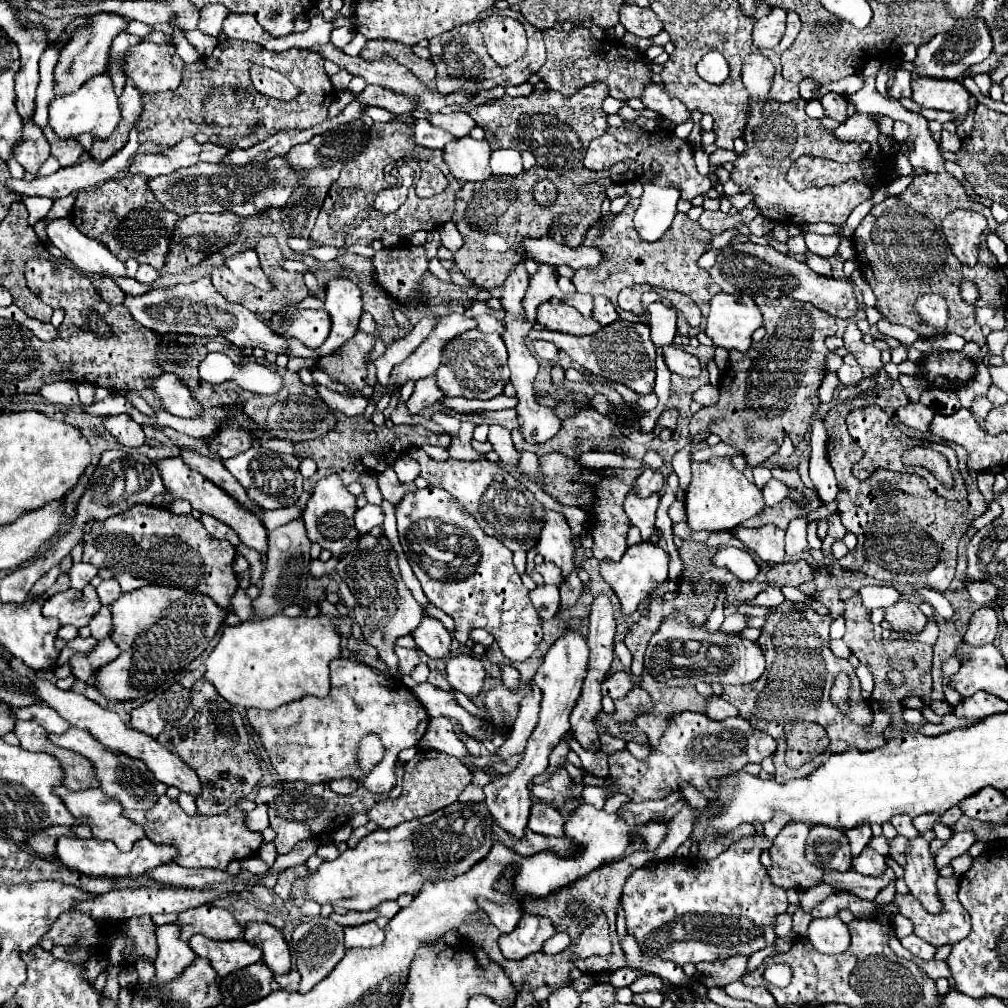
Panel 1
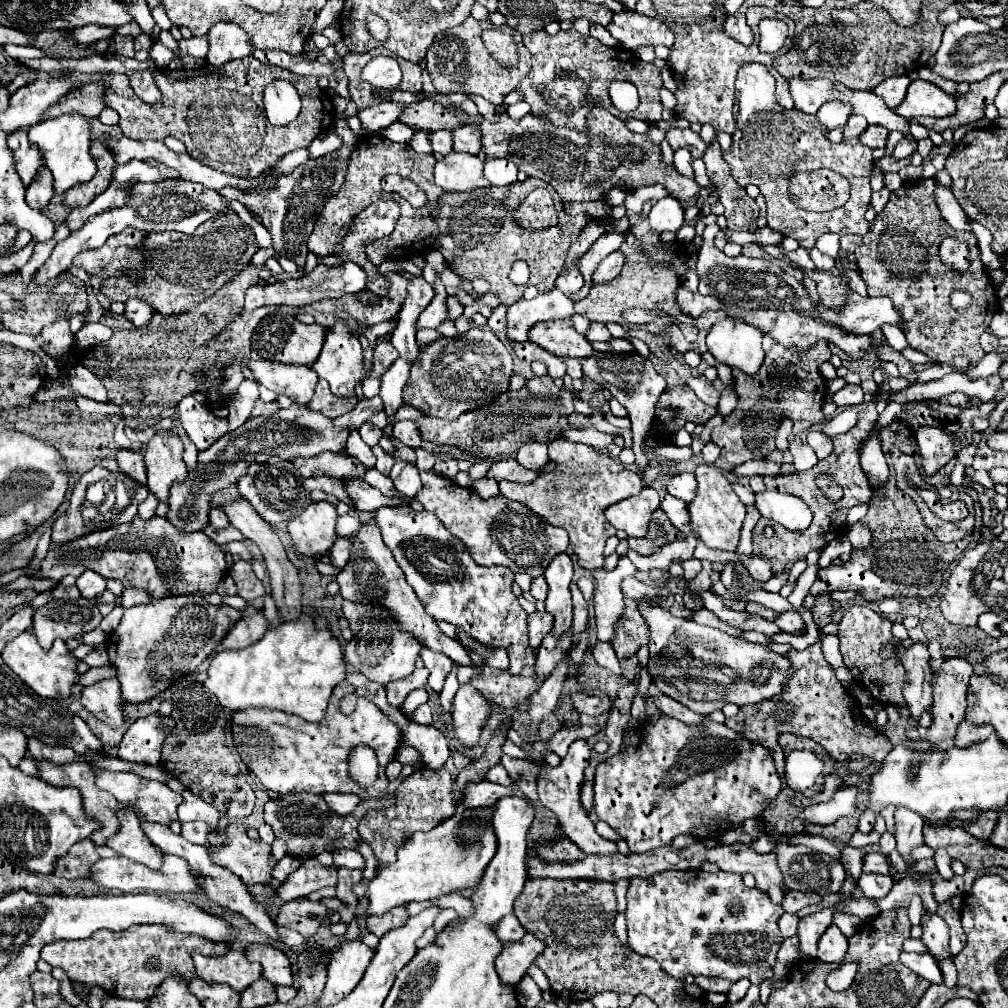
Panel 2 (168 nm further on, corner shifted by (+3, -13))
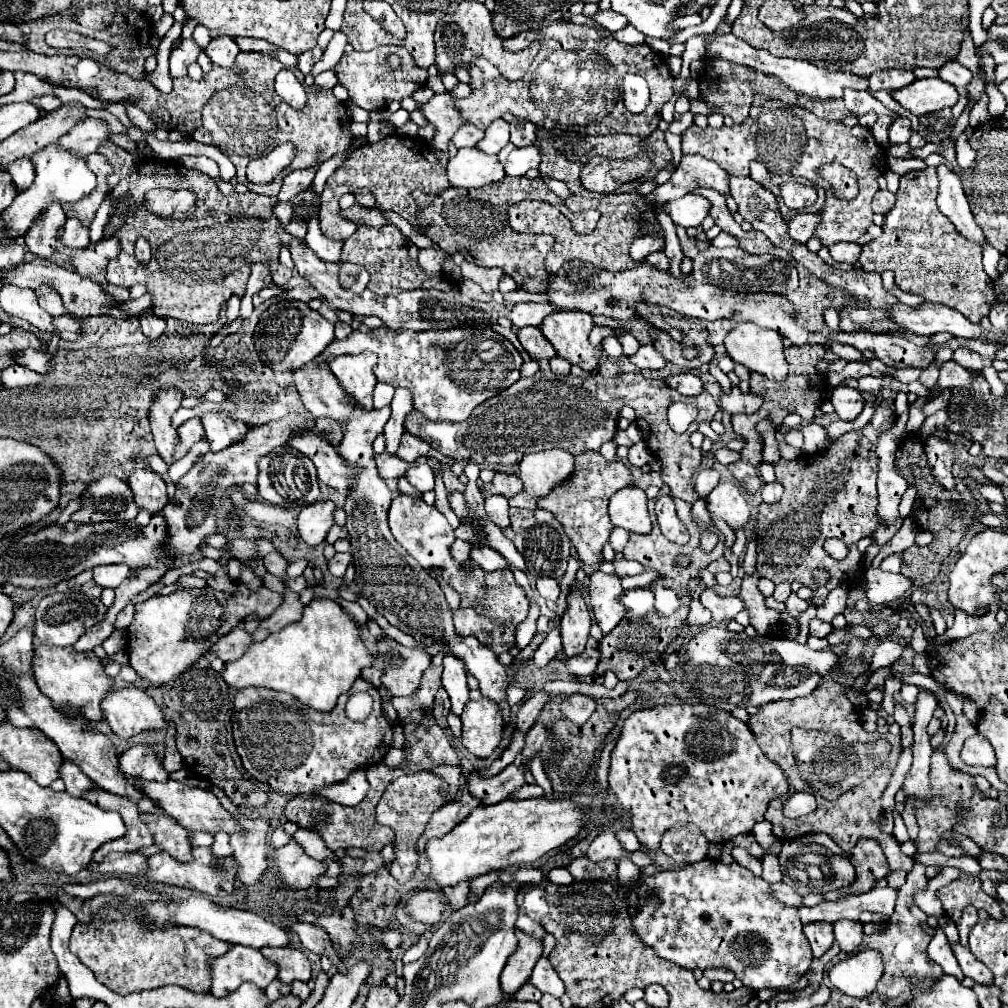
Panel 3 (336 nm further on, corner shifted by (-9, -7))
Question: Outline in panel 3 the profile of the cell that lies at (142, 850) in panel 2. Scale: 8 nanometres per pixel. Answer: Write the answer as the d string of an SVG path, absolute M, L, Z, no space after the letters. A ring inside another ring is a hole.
M141 814L141 820L149 826L155 846L163 852L177 858L177 862L191 862L191 842L189 830L181 828L169 816L155 816L155 814Z

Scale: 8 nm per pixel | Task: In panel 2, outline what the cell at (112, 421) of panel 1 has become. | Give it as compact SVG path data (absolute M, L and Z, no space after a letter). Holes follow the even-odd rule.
M119 450L117 452L117 464L119 464L119 470L123 474L127 474L135 482L147 486L147 480L145 480L145 464L143 464L141 456L143 454L139 450Z

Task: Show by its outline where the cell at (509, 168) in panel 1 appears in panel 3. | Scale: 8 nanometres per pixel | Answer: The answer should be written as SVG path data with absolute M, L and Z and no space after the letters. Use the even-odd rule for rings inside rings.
M537 146L515 148L505 162L505 174L507 176L523 176L529 168L537 168L539 162L541 162L541 154L539 154Z

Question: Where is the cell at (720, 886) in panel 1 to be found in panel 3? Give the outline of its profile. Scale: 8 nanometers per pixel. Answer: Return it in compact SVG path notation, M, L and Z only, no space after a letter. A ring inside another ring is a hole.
M705 858L677 872L645 874L645 884L649 886L651 894L633 916L633 926L639 938L661 958L671 960L673 964L687 970L725 966L733 970L735 978L739 978L743 986L751 990L785 988L809 970L813 956L809 950L809 942L805 942L803 924L799 922L797 908L785 906L777 902L777 898L771 898L771 884L763 878L753 876L751 870L739 866L737 862L725 866L719 860Z

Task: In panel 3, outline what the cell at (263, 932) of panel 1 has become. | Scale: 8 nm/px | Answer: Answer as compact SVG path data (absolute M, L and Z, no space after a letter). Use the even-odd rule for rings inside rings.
M293 946L261 948L261 954L279 966L279 980L281 982L285 982L285 984L291 984L295 980L309 982L311 964L309 964L307 956L303 954L303 950L297 950Z

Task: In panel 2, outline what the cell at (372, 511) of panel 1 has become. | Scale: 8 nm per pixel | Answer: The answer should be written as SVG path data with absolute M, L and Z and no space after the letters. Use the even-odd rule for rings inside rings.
M337 538L333 548L331 548L331 554L329 554L331 566L343 568L349 560L349 554L351 554L351 540L349 538Z

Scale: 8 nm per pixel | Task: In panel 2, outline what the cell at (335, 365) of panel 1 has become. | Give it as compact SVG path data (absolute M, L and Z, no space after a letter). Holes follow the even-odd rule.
M320 379L317 384L317 390L315 390L315 396L313 396L313 400L307 404L307 408L313 410L313 412L321 412L323 416L335 418L335 416L343 416L345 412L353 410L353 406L357 404L357 400L359 400L359 398L341 400L341 398L333 396L328 382Z

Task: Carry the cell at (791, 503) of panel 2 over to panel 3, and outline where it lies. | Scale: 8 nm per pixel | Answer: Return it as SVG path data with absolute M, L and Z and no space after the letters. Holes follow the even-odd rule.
M765 484L763 488L761 488L761 496L763 496L763 502L767 502L767 504L775 504L775 502L779 502L781 500L781 496L783 496L783 486L781 484Z

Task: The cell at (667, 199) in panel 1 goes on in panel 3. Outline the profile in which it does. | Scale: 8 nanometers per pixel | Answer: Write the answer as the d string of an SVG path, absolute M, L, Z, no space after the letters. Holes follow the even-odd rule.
M689 192L677 200L669 200L667 210L675 224L689 228L689 226L699 226L703 222L703 218L709 212L709 202L703 196Z

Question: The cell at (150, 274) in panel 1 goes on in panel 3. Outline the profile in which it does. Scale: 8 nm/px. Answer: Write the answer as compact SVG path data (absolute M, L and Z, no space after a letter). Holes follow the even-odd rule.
M149 310L139 316L139 322L141 322L141 330L147 338L157 338L165 330L165 318L161 318L157 314L149 314Z

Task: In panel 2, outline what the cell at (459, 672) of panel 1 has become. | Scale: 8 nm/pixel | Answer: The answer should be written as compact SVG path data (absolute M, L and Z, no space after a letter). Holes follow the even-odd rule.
M471 684L459 686L451 708L451 718L455 738L461 742L461 746L473 748L477 744L481 730L489 720L489 714L491 704Z

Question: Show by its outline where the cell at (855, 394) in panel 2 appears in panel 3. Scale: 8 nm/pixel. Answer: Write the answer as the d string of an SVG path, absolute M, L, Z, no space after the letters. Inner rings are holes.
M837 386L831 392L831 402L835 406L835 412L839 414L841 420L853 420L859 416L859 412L865 406L865 398L859 390L847 388L847 386Z

